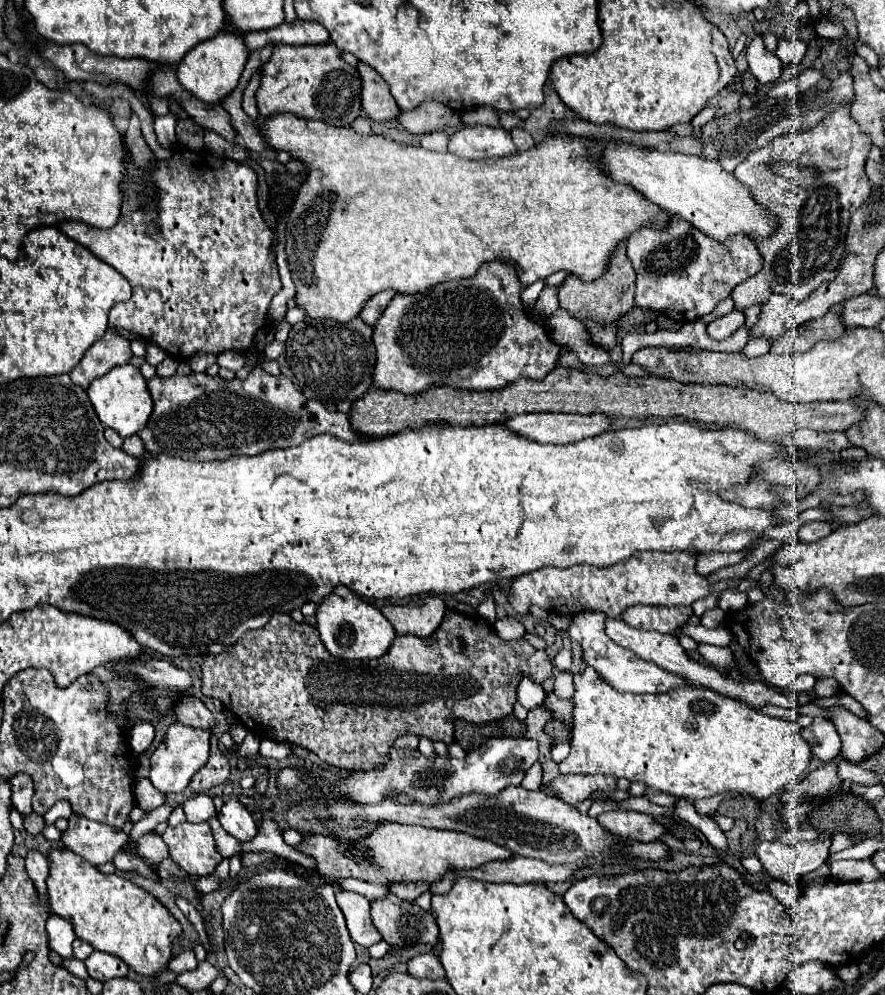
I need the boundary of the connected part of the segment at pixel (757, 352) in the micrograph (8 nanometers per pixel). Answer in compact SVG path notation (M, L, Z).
M766 337L750 338L742 352L750 358L759 357L770 351L770 341Z

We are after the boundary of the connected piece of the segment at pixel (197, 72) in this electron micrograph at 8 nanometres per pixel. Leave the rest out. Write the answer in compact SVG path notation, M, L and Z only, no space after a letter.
M218 33L216 37L198 43L184 55L184 59L176 65L176 77L180 85L198 99L206 103L218 103L236 87L246 59L248 59L248 49L244 47L244 39L240 35Z

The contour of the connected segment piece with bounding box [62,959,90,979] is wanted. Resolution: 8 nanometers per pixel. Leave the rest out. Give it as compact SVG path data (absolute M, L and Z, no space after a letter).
M78 959L64 961L64 963L62 963L62 967L66 967L70 973L74 973L74 975L76 975L76 977L80 977L80 979L90 977L90 975L88 975L88 971L86 971L86 967L84 967L84 963L82 963L82 961L78 961Z

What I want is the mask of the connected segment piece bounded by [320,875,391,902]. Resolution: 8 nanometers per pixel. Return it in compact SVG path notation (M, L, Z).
M323 875L320 876L328 881L336 882L345 890L354 891L365 896L370 902L372 900L385 898L391 893L386 885L368 883L366 881L362 881L361 879L334 879L333 877L324 877Z

